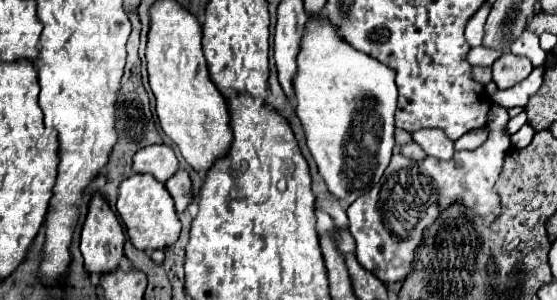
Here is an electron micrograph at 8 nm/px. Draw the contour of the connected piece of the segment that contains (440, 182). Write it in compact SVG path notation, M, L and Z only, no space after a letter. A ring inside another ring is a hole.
M493 103L485 125L489 129L487 141L473 151L455 151L451 161L435 157L413 161L395 149L383 179L347 209L349 231L357 243L355 255L367 271L383 283L403 281L409 273L415 247L423 241L423 229L455 201L463 201L467 207L475 209L487 223L499 215L499 197L493 185L501 173L503 157L511 149L511 135L507 133L509 119L507 109Z

